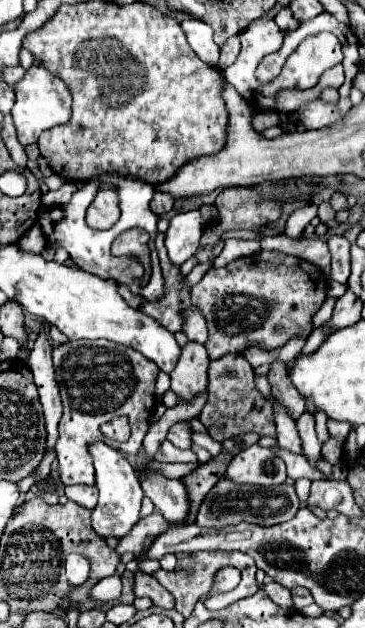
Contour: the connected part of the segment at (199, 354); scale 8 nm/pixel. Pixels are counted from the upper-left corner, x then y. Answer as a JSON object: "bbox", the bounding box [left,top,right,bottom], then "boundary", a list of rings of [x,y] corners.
{"bbox":[171,341,207,401],"boundary":[[[189,341],[181,357],[177,361],[177,367],[171,371],[171,391],[183,399],[191,401],[193,397],[201,395],[207,387],[207,351],[205,345]]]}

